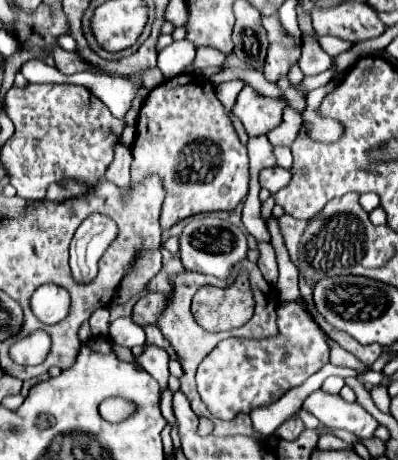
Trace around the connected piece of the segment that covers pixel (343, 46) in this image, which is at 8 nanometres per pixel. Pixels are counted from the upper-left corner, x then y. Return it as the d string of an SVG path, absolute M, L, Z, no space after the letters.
M326 35L326 37L318 37L318 43L320 43L320 47L322 47L330 57L336 57L338 53L342 53L342 51L350 51L350 49L354 47L354 43L348 43L348 41L344 41L344 39L330 37L330 35Z

